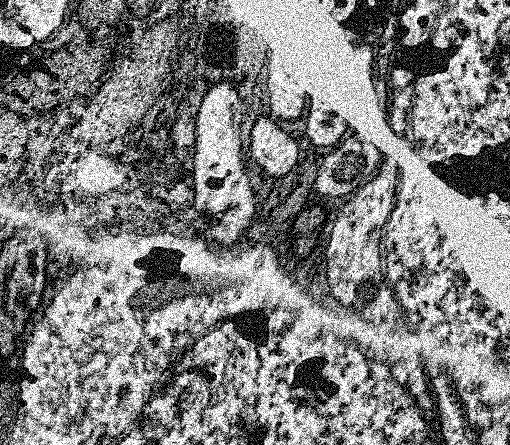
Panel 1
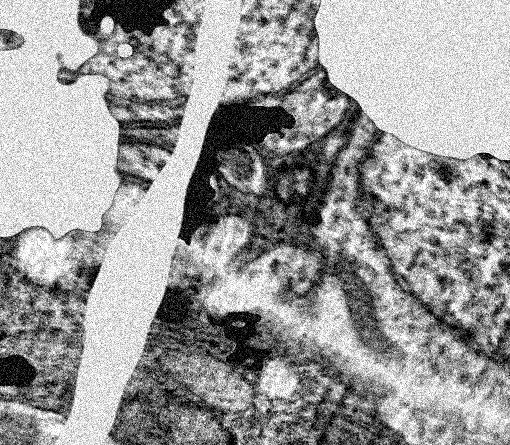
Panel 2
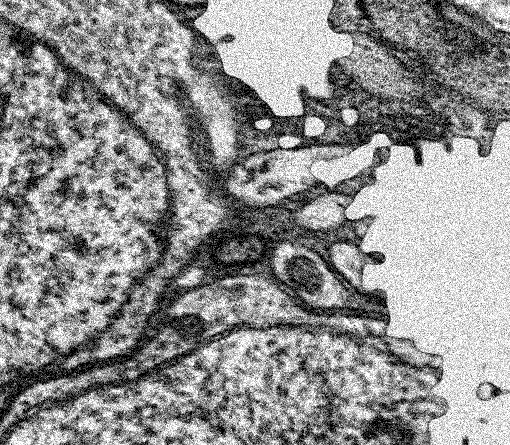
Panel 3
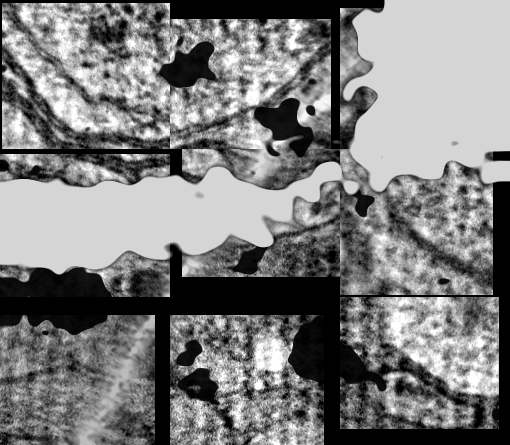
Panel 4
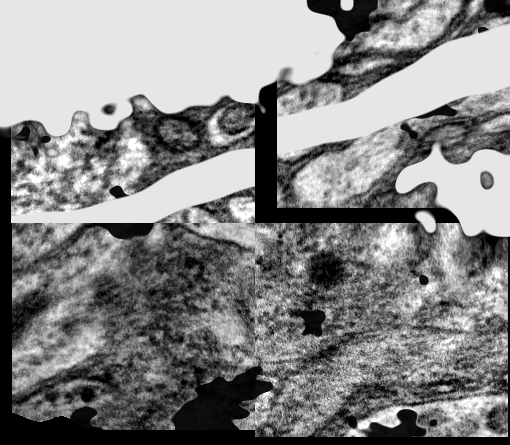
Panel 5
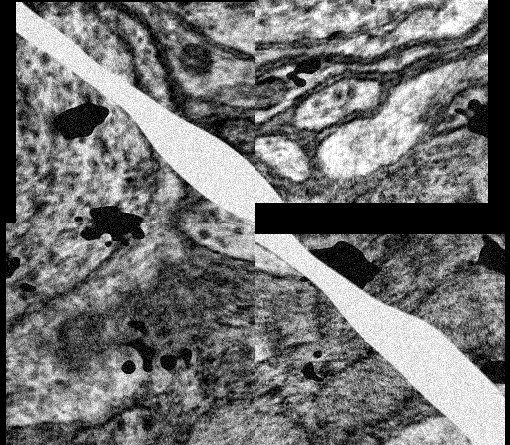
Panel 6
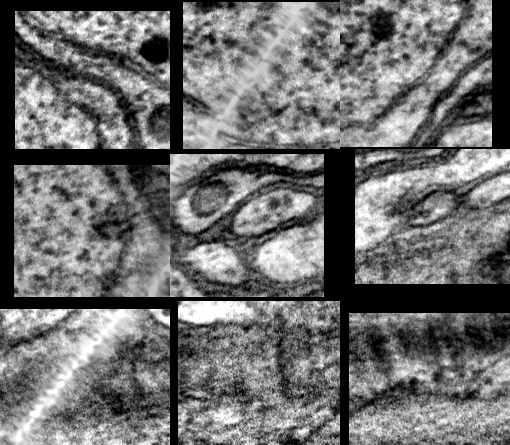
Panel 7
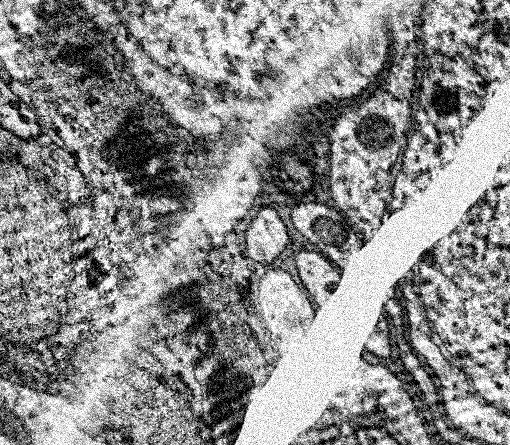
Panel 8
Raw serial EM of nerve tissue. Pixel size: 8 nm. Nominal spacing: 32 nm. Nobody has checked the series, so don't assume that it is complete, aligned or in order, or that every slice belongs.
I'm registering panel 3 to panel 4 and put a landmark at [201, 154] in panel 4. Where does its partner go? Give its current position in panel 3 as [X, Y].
[350, 270]

